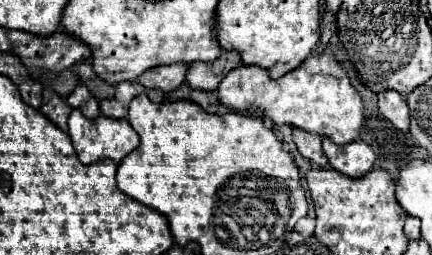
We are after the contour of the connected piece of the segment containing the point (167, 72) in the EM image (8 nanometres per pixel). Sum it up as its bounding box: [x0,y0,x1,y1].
[138,64,188,92]

